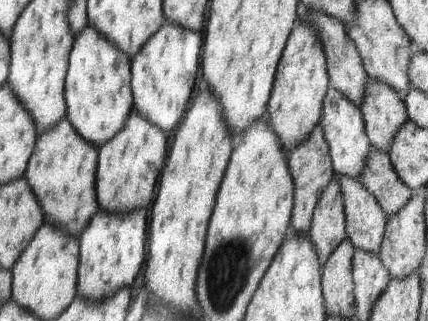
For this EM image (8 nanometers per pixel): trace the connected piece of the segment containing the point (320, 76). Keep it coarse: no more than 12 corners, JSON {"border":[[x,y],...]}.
{"border":[[308,22],[279,57],[266,124],[285,152],[318,124],[328,87]]}

